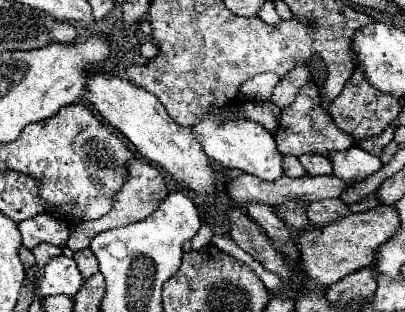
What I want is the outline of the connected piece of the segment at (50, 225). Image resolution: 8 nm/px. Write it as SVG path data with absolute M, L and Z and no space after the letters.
M51 214L31 216L29 220L23 220L17 226L21 228L23 246L27 248L35 248L41 242L51 242L55 246L65 248L65 242L69 238L69 228Z

